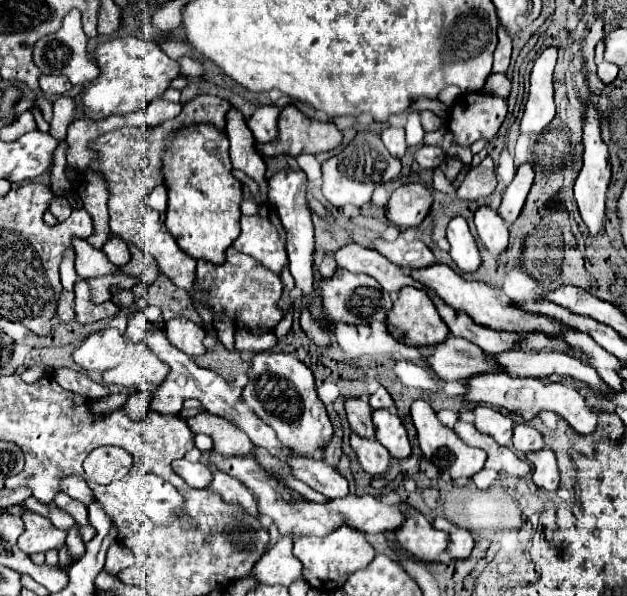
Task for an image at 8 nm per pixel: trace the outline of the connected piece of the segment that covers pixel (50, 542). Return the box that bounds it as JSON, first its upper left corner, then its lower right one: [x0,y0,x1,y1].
[19,511,67,555]

